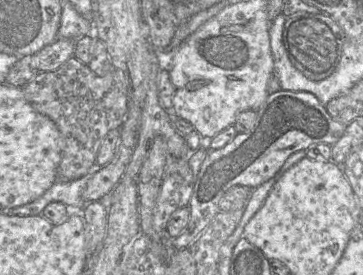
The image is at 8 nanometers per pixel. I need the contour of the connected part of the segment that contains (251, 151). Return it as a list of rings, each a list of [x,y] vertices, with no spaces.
[[[278,90],[270,94],[256,110],[253,128],[246,133],[237,133],[224,147],[208,150],[195,178],[188,207],[190,218],[187,227],[173,245],[181,250],[194,242],[220,212],[219,201],[232,186],[255,189],[275,176],[284,162],[293,153],[307,150],[310,146],[325,143],[335,144],[344,134],[347,124],[333,119],[315,95],[306,91]]]

